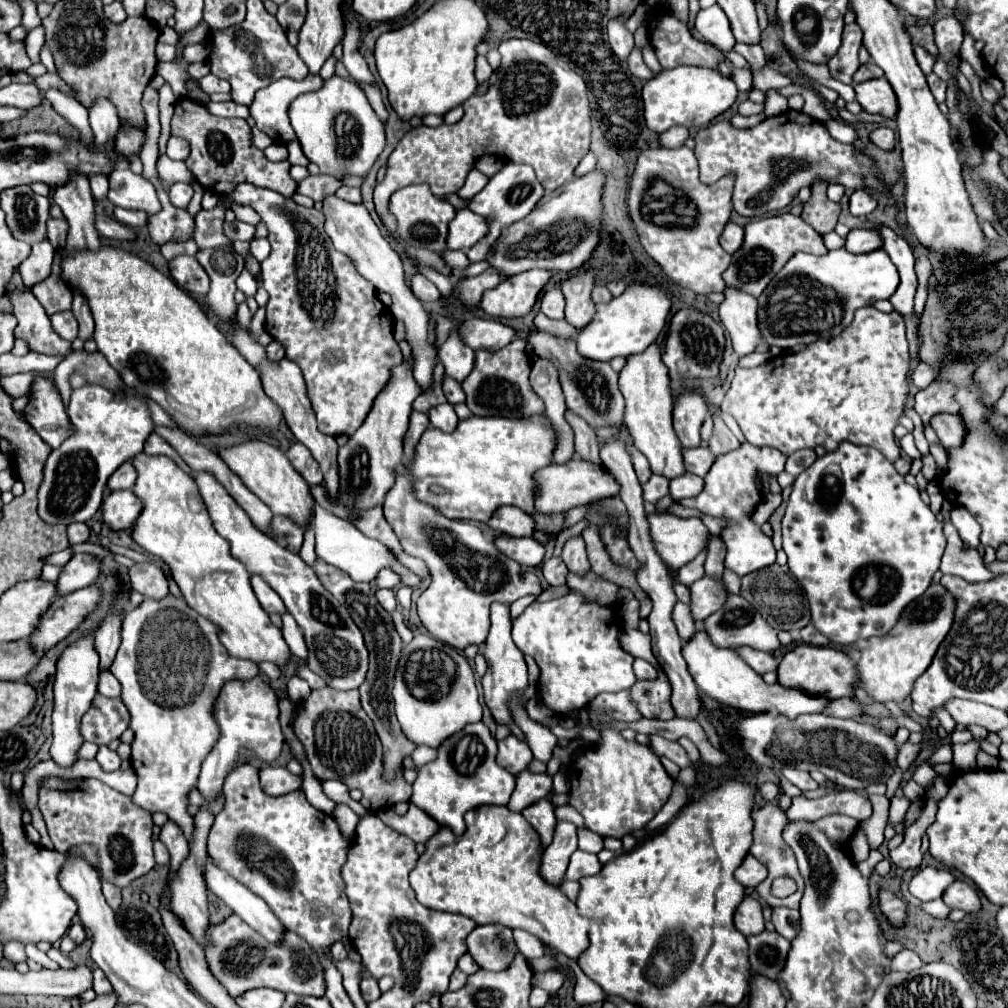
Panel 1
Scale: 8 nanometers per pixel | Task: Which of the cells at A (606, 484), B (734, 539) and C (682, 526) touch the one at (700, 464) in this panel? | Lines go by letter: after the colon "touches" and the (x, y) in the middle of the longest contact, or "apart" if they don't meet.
A: apart
B: touches (709, 467)
C: apart

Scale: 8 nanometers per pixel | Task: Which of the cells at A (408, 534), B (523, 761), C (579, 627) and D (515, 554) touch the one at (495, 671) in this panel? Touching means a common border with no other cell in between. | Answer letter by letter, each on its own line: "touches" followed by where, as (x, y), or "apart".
A: touches (489, 617)
B: touches (516, 736)
C: touches (513, 641)
D: apart

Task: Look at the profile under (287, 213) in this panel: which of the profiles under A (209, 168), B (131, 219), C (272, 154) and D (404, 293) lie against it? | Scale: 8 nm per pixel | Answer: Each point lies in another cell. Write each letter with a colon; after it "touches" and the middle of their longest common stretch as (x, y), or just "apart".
A: touches (257, 186)
B: apart
C: apart
D: touches (345, 253)

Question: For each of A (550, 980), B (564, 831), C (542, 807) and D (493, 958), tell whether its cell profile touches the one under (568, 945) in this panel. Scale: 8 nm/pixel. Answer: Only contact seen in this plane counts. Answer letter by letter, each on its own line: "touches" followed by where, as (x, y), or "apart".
A: apart
B: touches (540, 872)
C: touches (532, 828)
D: touches (496, 923)

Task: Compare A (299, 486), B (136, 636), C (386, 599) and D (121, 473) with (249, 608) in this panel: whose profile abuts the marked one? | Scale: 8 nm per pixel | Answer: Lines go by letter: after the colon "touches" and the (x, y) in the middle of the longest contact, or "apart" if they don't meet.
A: apart
B: touches (217, 633)
C: apart
D: touches (137, 473)

